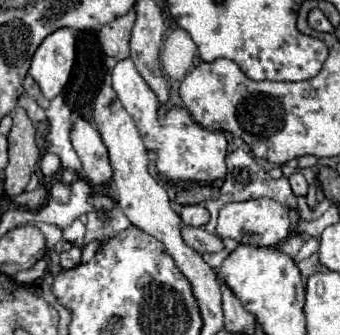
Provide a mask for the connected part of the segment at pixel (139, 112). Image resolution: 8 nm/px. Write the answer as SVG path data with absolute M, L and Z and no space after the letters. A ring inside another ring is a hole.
M131 58L119 60L113 68L113 90L117 92L123 108L133 116L137 122L137 130L149 150L157 152L157 170L169 176L171 180L197 180L197 182L215 182L223 180L227 174L225 168L225 154L227 154L227 140L221 132L211 132L199 126L185 108L174 106L168 109L167 116L161 120L157 110L155 92L147 86L141 78L137 68L133 66Z

